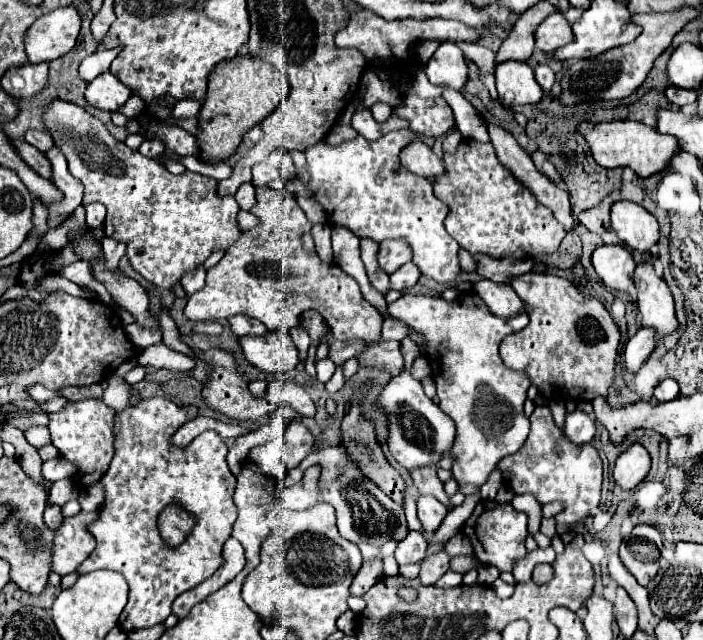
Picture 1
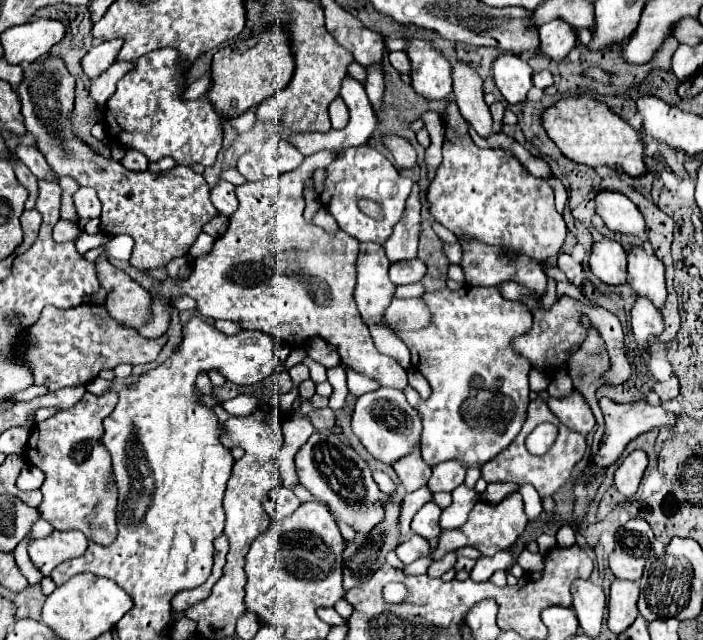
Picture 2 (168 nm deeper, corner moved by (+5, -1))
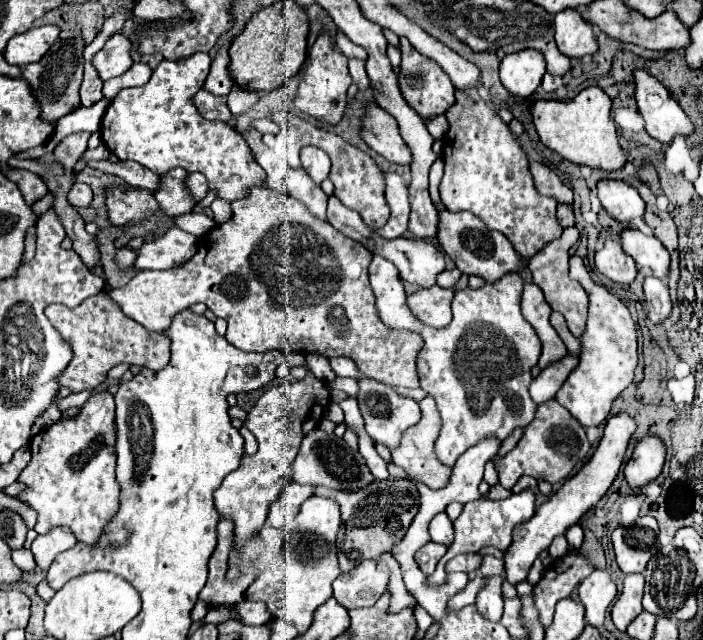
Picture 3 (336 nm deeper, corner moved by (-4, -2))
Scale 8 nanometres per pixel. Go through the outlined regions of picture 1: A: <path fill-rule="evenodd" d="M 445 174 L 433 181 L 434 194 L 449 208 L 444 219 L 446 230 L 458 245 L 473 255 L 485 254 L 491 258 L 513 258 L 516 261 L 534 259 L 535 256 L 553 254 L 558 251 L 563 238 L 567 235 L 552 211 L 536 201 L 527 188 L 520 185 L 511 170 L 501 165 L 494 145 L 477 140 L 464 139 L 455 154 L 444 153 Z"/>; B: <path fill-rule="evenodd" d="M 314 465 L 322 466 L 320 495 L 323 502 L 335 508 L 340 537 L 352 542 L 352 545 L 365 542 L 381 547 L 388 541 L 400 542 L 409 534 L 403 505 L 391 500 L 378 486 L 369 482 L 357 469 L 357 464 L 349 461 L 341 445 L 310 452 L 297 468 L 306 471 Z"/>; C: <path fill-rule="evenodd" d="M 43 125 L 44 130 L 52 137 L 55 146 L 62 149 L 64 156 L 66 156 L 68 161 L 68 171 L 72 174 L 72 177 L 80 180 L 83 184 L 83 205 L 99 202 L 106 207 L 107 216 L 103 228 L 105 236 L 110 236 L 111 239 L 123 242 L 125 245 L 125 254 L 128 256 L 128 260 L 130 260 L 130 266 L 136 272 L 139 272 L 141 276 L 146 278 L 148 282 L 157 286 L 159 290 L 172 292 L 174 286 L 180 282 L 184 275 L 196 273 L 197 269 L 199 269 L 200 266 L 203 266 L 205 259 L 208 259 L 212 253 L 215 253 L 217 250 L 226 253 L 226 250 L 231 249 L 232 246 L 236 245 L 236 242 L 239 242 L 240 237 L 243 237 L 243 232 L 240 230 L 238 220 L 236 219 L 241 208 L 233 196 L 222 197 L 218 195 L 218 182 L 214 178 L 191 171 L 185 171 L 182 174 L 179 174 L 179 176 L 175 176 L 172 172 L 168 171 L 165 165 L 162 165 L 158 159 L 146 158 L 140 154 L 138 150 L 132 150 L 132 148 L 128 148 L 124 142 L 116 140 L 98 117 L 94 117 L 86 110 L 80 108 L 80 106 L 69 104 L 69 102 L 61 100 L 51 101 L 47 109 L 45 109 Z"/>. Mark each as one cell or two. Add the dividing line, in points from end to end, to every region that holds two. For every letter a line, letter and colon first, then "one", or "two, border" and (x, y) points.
A: one
B: one
C: one

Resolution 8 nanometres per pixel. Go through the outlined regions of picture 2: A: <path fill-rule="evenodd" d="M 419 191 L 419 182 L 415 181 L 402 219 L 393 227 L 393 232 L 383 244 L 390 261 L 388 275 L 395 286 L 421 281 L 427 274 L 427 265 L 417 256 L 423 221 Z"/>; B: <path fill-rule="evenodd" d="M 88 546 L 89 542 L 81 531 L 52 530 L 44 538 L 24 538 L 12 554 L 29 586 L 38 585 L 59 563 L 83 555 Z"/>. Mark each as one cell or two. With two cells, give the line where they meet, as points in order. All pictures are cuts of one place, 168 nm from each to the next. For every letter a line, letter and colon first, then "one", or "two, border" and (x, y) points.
A: two, border (417, 257), (403, 259), (390, 262)
B: two, border (31, 539), (27, 553), (34, 566), (43, 576)

